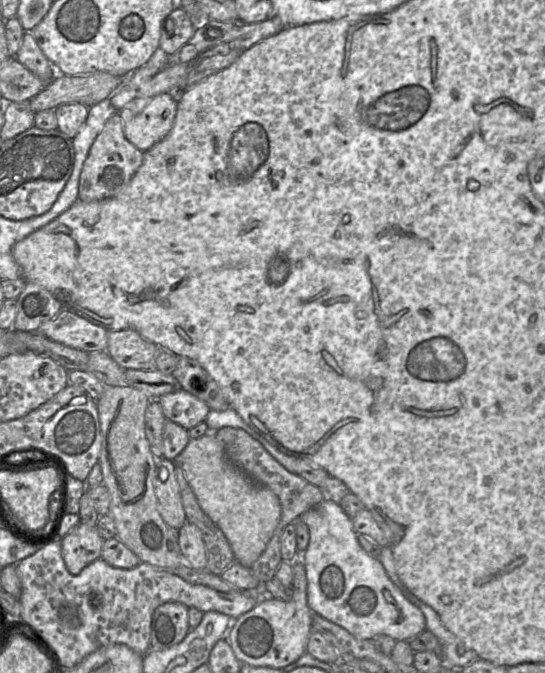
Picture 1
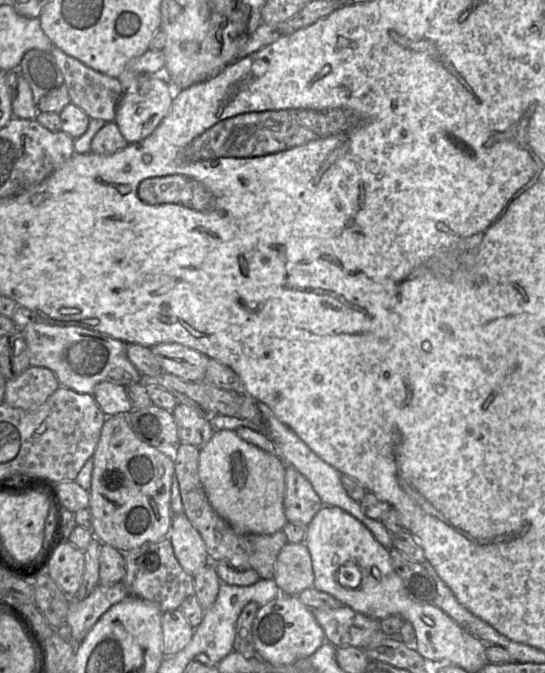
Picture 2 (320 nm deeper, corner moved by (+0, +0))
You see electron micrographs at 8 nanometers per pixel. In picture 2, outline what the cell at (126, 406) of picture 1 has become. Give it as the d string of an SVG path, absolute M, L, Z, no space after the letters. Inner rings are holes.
M127 415L105 419L93 454L93 471L89 490L89 510L92 532L104 544L125 553L147 542L168 537L172 511L170 506L171 481L174 475L173 450L161 450L140 440L131 429Z

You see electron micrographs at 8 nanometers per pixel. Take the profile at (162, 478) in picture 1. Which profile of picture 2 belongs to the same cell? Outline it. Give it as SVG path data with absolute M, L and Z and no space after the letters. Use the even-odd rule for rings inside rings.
M185 513L172 515L168 538L181 567L190 575L211 562L205 543Z

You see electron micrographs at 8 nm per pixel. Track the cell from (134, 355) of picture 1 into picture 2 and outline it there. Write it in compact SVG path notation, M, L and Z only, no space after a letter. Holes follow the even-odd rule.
M163 343L150 347L160 362L163 373L184 381L205 382L208 357L178 343Z

